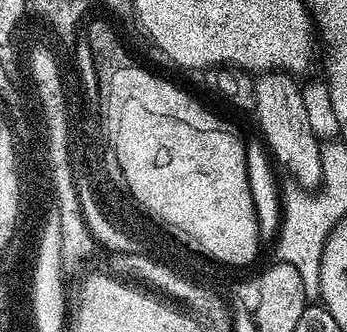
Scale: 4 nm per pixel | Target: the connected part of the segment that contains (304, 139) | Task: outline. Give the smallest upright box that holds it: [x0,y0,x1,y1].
[254,72,322,190]

